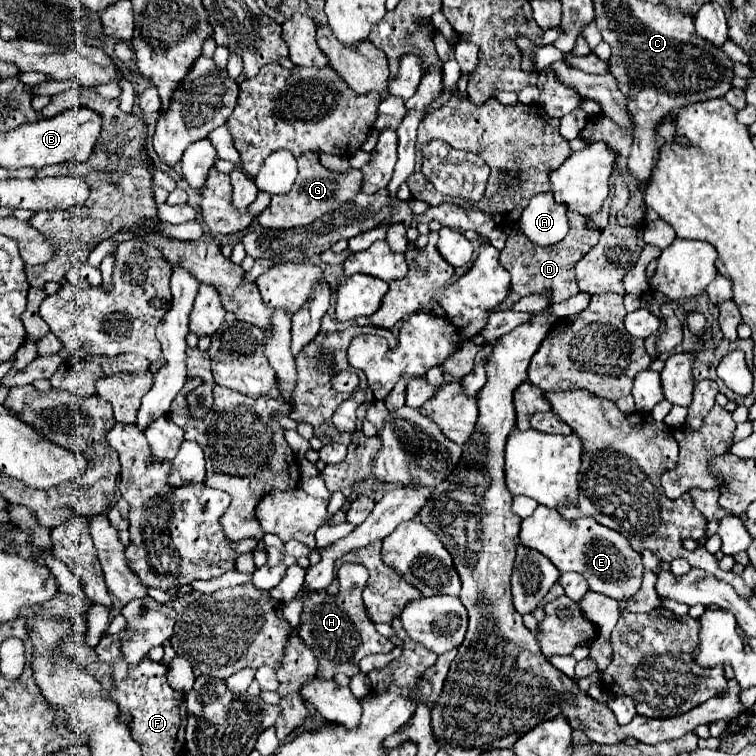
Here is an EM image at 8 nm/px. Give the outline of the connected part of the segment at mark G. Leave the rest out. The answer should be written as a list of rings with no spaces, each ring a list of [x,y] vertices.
[[[312,153],[298,157],[298,179],[290,193],[286,195],[272,195],[270,205],[260,213],[258,223],[266,229],[292,229],[292,227],[306,227],[314,223],[328,211],[336,211],[336,207],[352,201],[360,193],[362,171],[350,167],[346,173],[334,173],[326,169],[320,159]]]

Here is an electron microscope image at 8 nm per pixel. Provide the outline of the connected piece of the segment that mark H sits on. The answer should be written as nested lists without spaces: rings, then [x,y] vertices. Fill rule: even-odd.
[[[344,563],[338,569],[340,591],[336,595],[328,595],[326,591],[304,591],[302,595],[302,621],[300,621],[300,637],[304,643],[316,651],[320,661],[320,679],[334,679],[336,673],[344,673],[354,677],[360,673],[360,659],[372,653],[390,653],[394,645],[390,639],[382,637],[374,623],[368,619],[362,591],[368,581],[368,569],[358,563]]]

